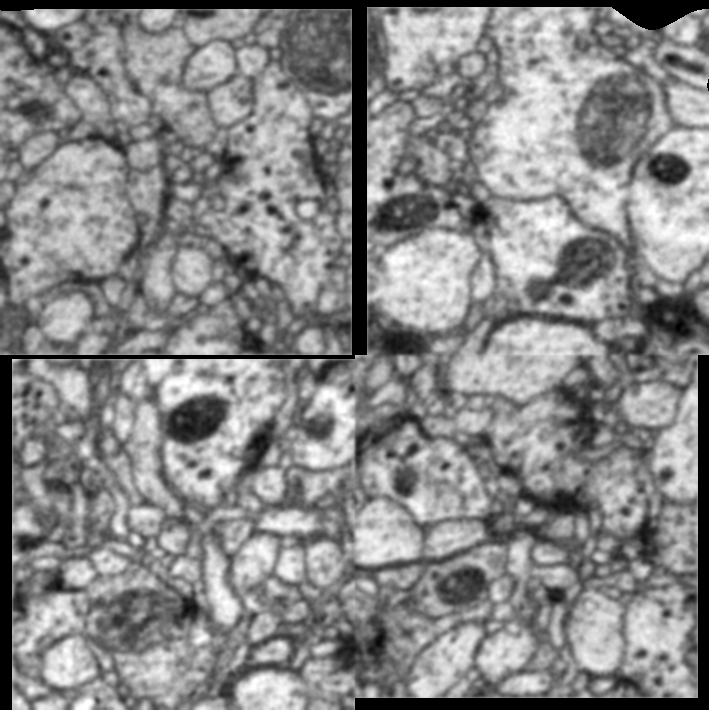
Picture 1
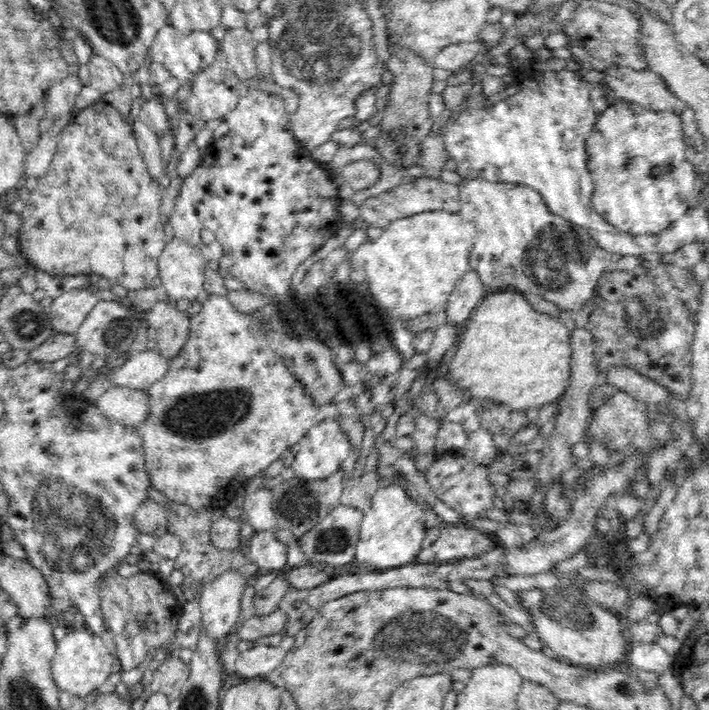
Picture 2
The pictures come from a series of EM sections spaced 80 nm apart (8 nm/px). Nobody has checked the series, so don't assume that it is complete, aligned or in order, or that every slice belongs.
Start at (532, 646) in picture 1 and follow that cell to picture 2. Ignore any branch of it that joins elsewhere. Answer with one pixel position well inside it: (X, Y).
(492, 690)

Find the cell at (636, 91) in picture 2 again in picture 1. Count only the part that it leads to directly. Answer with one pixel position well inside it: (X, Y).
(690, 107)

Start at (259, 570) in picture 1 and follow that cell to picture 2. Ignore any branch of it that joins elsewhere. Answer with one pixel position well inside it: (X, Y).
(219, 606)

